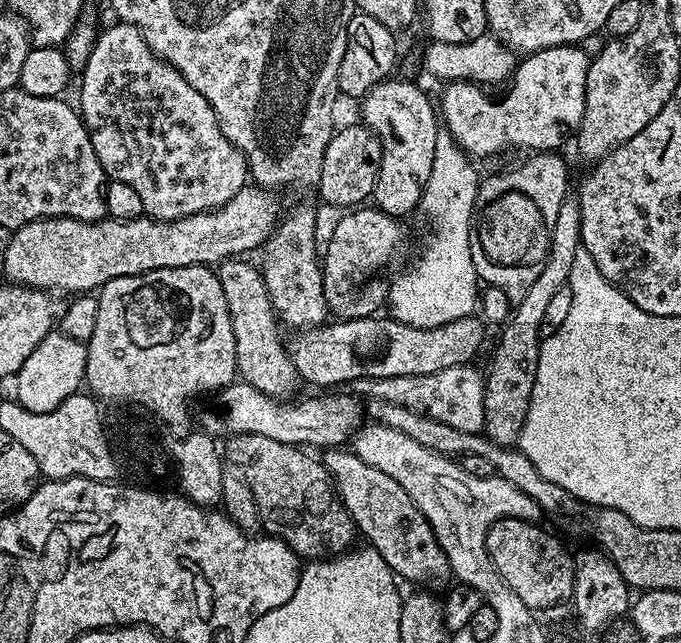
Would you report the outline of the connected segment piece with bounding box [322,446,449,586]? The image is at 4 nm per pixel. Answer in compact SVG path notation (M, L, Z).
M344 446L329 448L322 456L326 470L332 475L332 483L340 496L340 501L346 506L352 521L356 523L361 537L365 536L367 543L390 566L390 570L401 581L409 580L412 586L428 586L435 576L449 575L448 559L438 546L438 538L434 538L434 530L430 522L414 506L410 494L394 482L382 470L374 470L367 462L362 462L356 453Z

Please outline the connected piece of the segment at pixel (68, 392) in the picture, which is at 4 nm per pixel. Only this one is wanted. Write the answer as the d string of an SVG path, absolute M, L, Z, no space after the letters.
M61 330L49 332L46 338L42 338L34 354L30 354L26 362L22 362L19 372L14 377L16 403L31 412L49 412L62 406L66 398L75 396L81 391L85 383L84 371L87 357L88 349L85 341L68 337Z

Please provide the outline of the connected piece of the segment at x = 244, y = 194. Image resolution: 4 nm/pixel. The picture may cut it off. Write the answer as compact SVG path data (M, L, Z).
M245 186L230 198L221 208L211 212L190 214L177 220L154 220L141 218L139 220L75 220L65 216L55 216L45 220L35 220L26 226L15 229L8 237L6 254L2 258L4 272L9 281L14 284L24 284L27 288L43 288L53 294L88 294L93 290L103 288L106 282L123 276L142 274L150 270L177 268L178 266L219 266L225 260L239 257L241 254L252 254L261 247L268 235L272 233L282 211L276 205L271 191L259 186Z

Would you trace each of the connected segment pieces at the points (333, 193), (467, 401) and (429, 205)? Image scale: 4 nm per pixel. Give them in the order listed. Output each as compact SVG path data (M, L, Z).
M356 122L349 128L333 131L332 141L326 146L326 154L322 158L322 170L318 191L328 204L333 204L339 210L348 210L353 206L365 203L364 199L372 196L372 191L378 178L378 170L382 162L382 146L380 140L371 129L363 123Z
M450 366L450 370L438 370L438 374L364 378L351 381L350 388L361 397L406 406L406 410L414 410L414 414L426 414L426 418L446 422L446 426L455 426L458 430L480 432L484 427L484 376L476 366Z
M441 130L434 146L434 170L430 170L430 182L426 182L419 206L432 233L420 257L396 281L391 281L388 290L386 308L399 324L433 328L477 311L478 277L470 254L470 218L482 176L471 163L475 164L450 133Z

